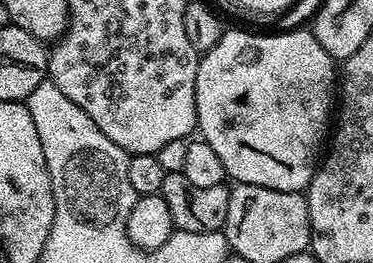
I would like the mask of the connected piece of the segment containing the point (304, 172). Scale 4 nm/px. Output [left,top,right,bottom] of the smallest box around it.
[196,29,336,192]

